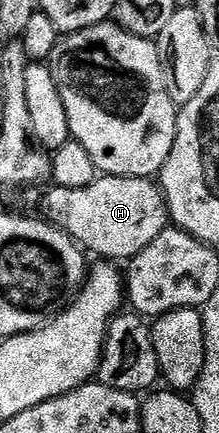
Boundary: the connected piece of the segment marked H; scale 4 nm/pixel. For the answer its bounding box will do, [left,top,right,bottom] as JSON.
[44,174,170,262]

